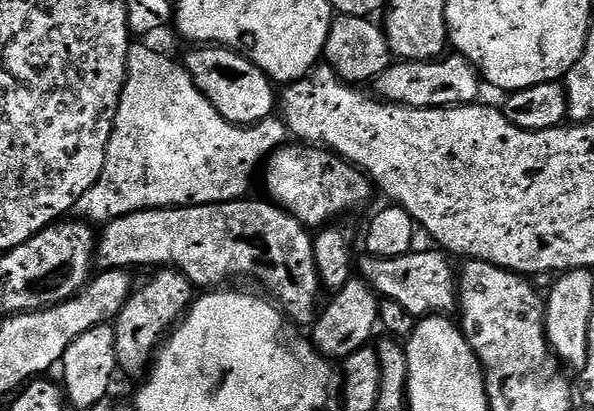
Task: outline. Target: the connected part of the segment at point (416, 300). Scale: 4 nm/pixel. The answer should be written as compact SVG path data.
M438 249L418 250L396 258L367 256L361 262L361 277L372 286L376 294L397 300L397 304L401 304L405 312L416 316L450 315L459 301L456 267L451 267L452 259Z

